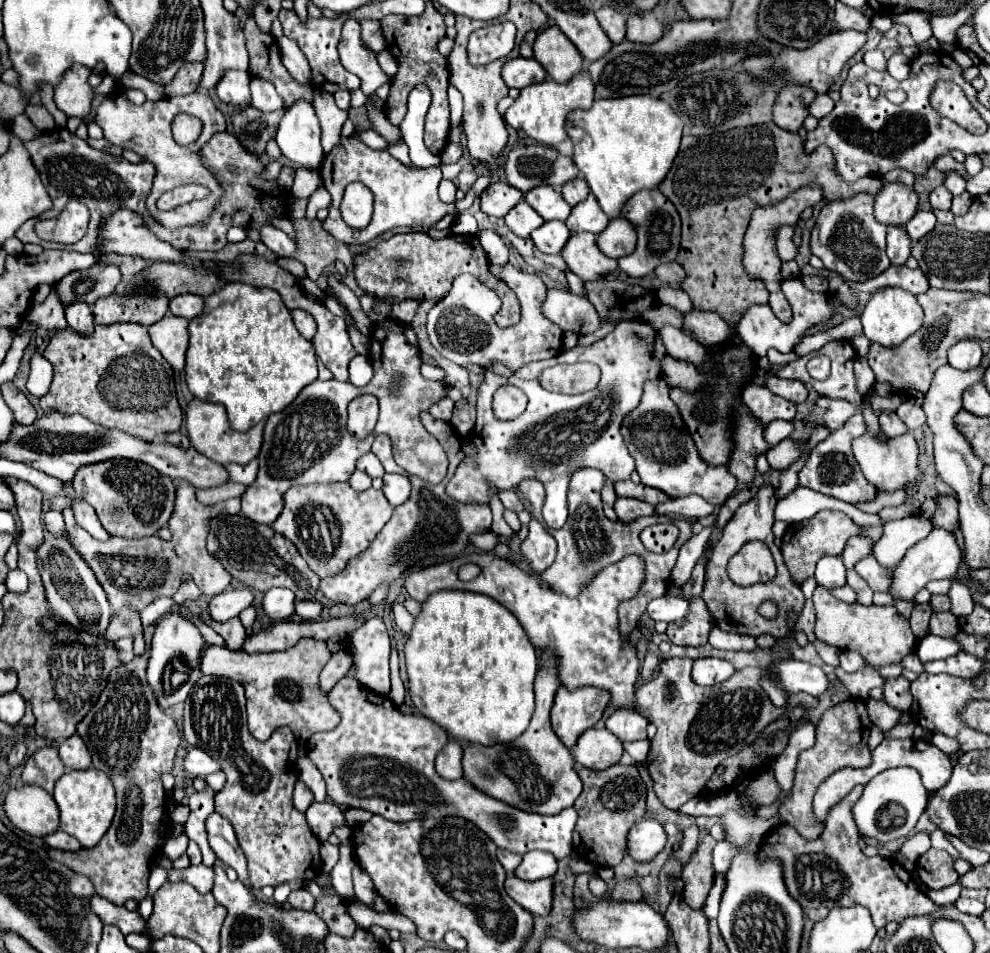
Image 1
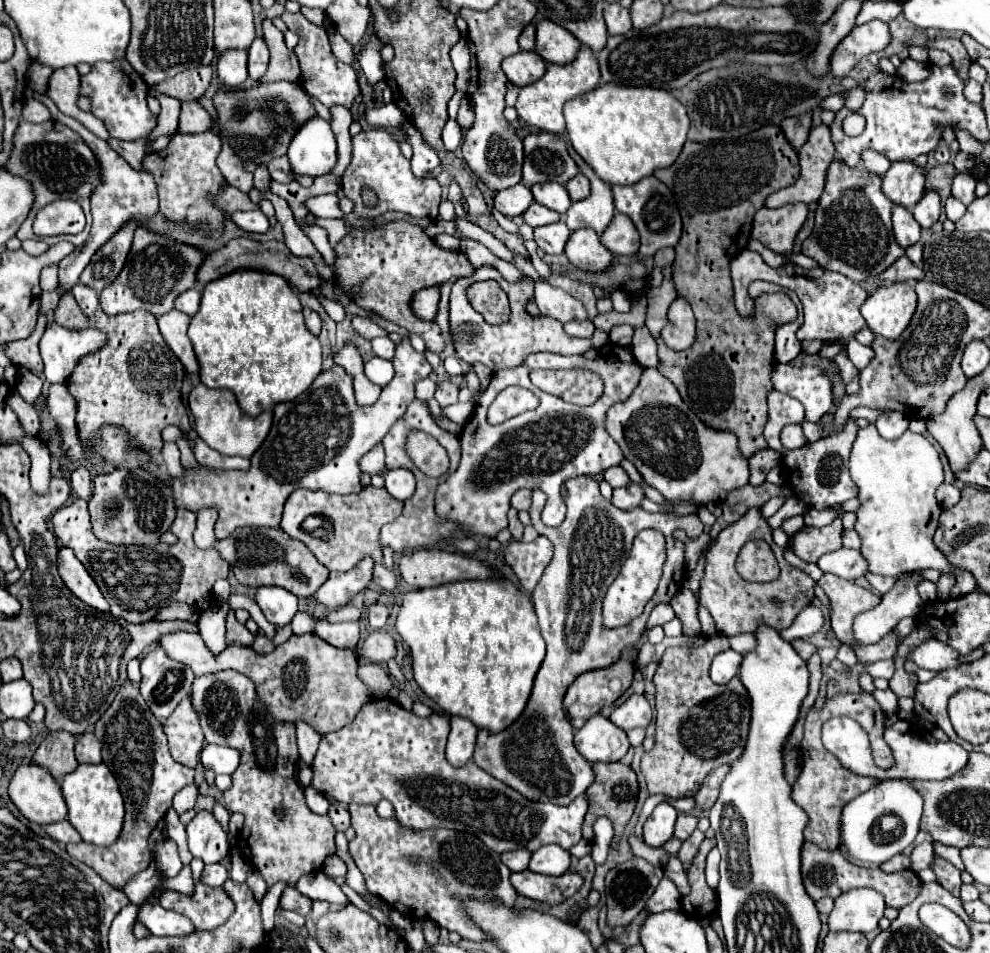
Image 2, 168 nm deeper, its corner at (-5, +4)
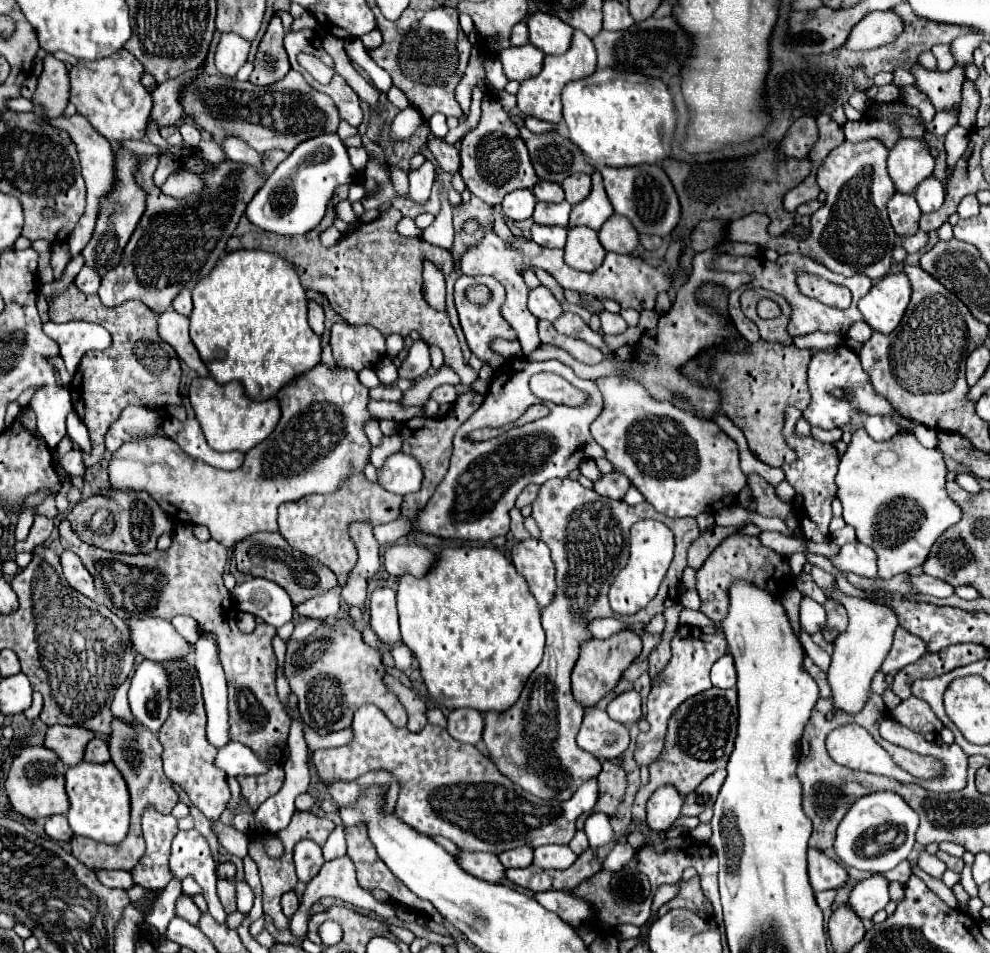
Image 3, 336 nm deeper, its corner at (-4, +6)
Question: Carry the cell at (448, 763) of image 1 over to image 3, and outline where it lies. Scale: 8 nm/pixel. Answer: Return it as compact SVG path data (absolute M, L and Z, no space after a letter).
M457 708L453 710L449 716L449 734L463 742L463 744L473 744L477 746L481 742L481 734L483 734L483 714L473 710L473 708Z

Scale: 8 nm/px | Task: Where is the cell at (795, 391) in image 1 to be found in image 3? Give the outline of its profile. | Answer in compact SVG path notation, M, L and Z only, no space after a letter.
M839 346L839 350L821 350L815 352L809 364L809 390L811 390L811 404L809 408L803 412L805 420L811 422L811 426L823 428L823 430L831 430L831 428L843 428L845 424L851 422L851 416L855 412L863 412L863 414L879 414L879 416L891 416L893 422L899 424L899 428L903 432L911 432L915 426L919 426L919 422L913 422L905 416L901 416L889 402L887 398L875 394L869 374L865 374L865 370L861 368L859 356L847 348L847 346Z

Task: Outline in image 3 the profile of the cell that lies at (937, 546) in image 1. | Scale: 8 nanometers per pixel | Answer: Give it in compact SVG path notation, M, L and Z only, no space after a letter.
M839 589L830 592L833 599L843 606L849 614L847 630L835 640L831 654L831 666L827 670L827 680L831 686L833 710L845 714L857 714L863 710L871 696L871 680L879 672L883 660L887 658L893 642L893 630L897 628L897 616L887 606L877 606L875 602L865 602L863 598L849 596Z

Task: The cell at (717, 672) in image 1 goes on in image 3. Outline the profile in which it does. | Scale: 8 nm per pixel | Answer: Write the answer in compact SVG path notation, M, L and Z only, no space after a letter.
M731 654L721 656L713 664L713 668L711 668L711 682L717 688L735 688L737 674L735 674L735 664L733 664L733 656Z

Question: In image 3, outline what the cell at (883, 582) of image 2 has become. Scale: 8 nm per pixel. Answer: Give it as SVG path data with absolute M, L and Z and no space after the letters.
M927 574L915 576L915 578L911 578L911 582L921 594L929 594L935 598L949 598L955 592L955 588L951 584L947 584L945 580L939 580L939 578L933 578Z

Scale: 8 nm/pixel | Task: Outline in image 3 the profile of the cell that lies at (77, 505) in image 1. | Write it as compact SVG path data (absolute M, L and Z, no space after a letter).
M75 446L71 452L63 454L59 458L59 464L71 474L71 476L85 476L85 464L83 464L83 454L81 450Z

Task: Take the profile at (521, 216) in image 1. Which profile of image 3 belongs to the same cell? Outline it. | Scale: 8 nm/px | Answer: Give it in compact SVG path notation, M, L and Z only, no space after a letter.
M537 202L533 220L537 224L547 224L547 226L563 226L567 228L569 224L569 212L571 204L569 202L559 202L559 204L547 204L547 202Z

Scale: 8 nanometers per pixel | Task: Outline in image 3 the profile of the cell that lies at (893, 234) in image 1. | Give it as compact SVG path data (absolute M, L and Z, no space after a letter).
M895 192L895 196L887 204L889 210L889 220L897 236L911 236L917 232L917 222L921 216L919 204L913 198L913 194L903 194Z

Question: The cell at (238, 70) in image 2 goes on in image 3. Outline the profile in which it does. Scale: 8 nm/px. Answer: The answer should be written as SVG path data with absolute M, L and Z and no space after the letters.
M221 34L217 52L215 52L215 66L223 76L235 76L237 70L247 62L251 42L241 38L239 34Z

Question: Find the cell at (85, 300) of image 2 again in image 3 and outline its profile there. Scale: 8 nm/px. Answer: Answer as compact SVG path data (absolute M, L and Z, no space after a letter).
M83 266L81 272L79 272L77 278L75 278L75 284L77 284L79 290L85 292L85 294L95 294L95 292L99 290L99 282L101 282L99 274L97 274L93 268L89 268L89 266Z

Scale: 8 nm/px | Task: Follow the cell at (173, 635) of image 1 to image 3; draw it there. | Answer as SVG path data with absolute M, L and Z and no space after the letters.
M143 660L129 688L129 704L135 720L151 732L157 732L169 712L167 674L157 662Z

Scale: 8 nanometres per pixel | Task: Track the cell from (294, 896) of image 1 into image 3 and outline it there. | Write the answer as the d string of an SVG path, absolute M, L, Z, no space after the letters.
M285 892L283 898L281 898L281 906L283 906L283 914L285 914L287 918L291 918L291 914L297 912L297 908L299 908L299 898L297 898L297 894L295 894L295 892Z

